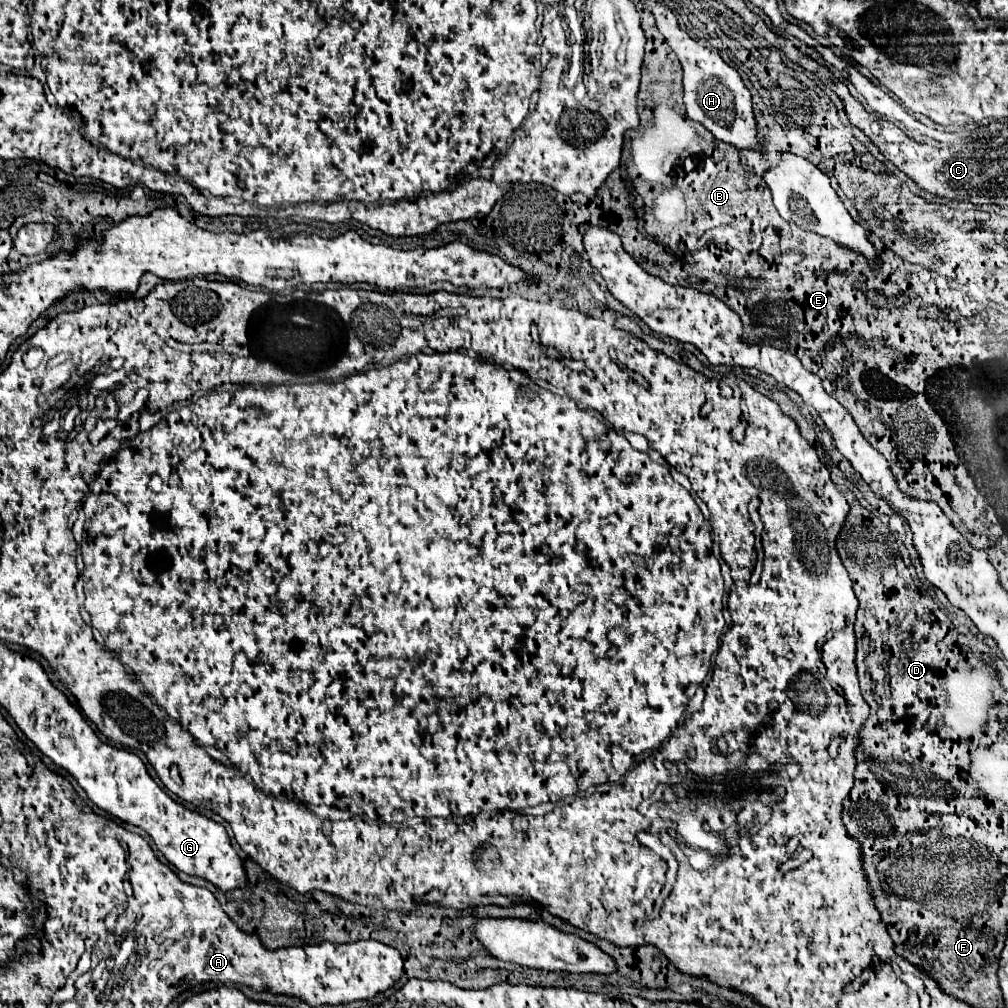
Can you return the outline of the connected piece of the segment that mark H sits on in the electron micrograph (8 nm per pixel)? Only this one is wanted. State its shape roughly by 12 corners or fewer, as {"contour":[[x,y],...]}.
{"contour":[[644,1],[684,69],[690,119],[716,139],[762,151],[738,71]]}

